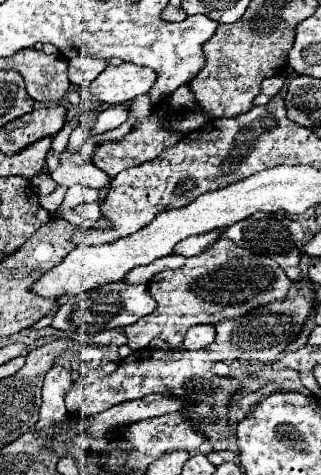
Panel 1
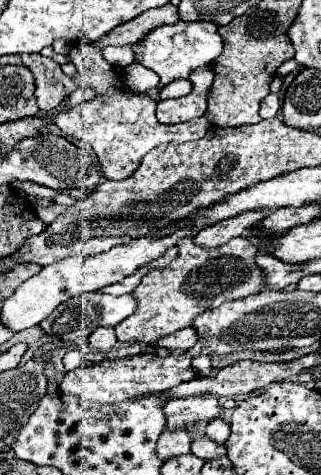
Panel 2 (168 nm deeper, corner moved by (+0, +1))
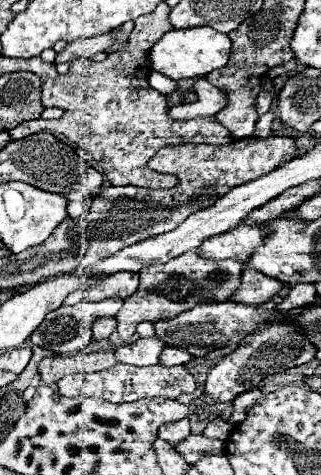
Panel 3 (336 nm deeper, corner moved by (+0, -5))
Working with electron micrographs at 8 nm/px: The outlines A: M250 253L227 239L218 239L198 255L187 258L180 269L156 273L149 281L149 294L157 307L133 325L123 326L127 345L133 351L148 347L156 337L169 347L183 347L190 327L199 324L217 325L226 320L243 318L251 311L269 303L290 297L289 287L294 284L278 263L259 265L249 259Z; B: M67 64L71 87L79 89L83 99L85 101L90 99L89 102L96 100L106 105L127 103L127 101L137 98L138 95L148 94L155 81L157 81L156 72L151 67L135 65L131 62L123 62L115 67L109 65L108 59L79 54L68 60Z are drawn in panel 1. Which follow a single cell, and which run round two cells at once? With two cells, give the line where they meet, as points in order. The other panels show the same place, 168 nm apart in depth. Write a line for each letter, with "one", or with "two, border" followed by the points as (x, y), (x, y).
A: one
B: two, border (108, 64), (88, 86), (79, 89)

